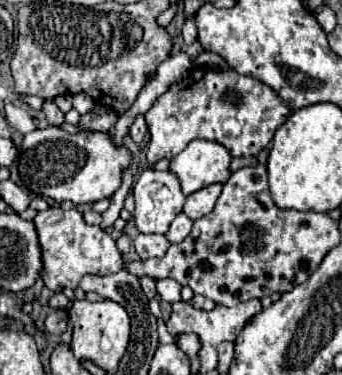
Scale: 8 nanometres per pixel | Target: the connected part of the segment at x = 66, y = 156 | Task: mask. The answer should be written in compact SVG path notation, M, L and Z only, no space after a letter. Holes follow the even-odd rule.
M43 128L25 134L19 154L19 178L29 192L53 202L93 204L103 198L111 198L121 186L121 170L131 164L129 150L115 148L109 134L103 132L79 132L69 134L63 128ZM63 138L63 150L61 150Z

